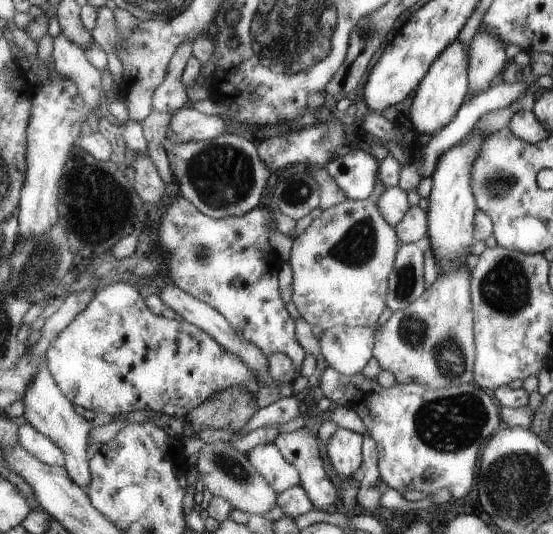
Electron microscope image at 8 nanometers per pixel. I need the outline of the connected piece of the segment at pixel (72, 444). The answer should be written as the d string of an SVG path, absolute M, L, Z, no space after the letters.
M46 360L38 363L35 375L28 383L27 390L20 398L24 405L23 417L25 422L31 424L39 433L43 433L51 441L55 441L66 457L63 468L71 479L84 490L87 490L91 482L90 460L86 458L86 448L90 442L87 440L88 432L92 426L90 421L74 412L73 404L70 404L66 397L56 386L55 380L47 367Z

